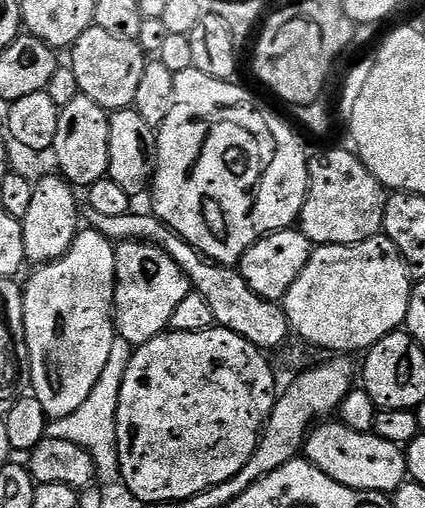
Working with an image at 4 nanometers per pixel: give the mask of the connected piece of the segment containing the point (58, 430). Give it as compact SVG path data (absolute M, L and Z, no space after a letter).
M115 339L112 343L112 355L108 355L108 364L104 367L100 379L96 379L96 387L92 387L92 395L72 415L51 420L46 427L47 437L52 439L68 439L68 443L76 443L76 447L84 447L88 455L92 455L94 468L101 484L118 485L120 481L120 455L116 439L116 415L120 403L120 387L124 383L124 375L128 371L128 363L132 346L126 341Z

